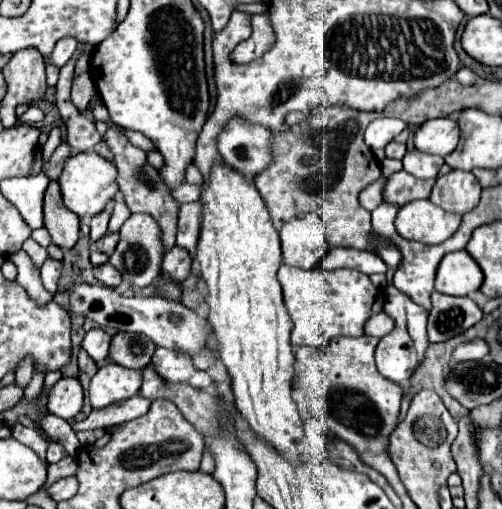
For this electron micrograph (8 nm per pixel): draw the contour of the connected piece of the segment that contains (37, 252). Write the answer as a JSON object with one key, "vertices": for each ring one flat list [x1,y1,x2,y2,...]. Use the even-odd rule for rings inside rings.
{"vertices":[[29,238,29,240,23,244,23,250,33,258,33,262,35,262,37,266,41,266,43,260,45,260,45,256,47,256,47,250,45,250,41,244,37,244,33,238]]}

